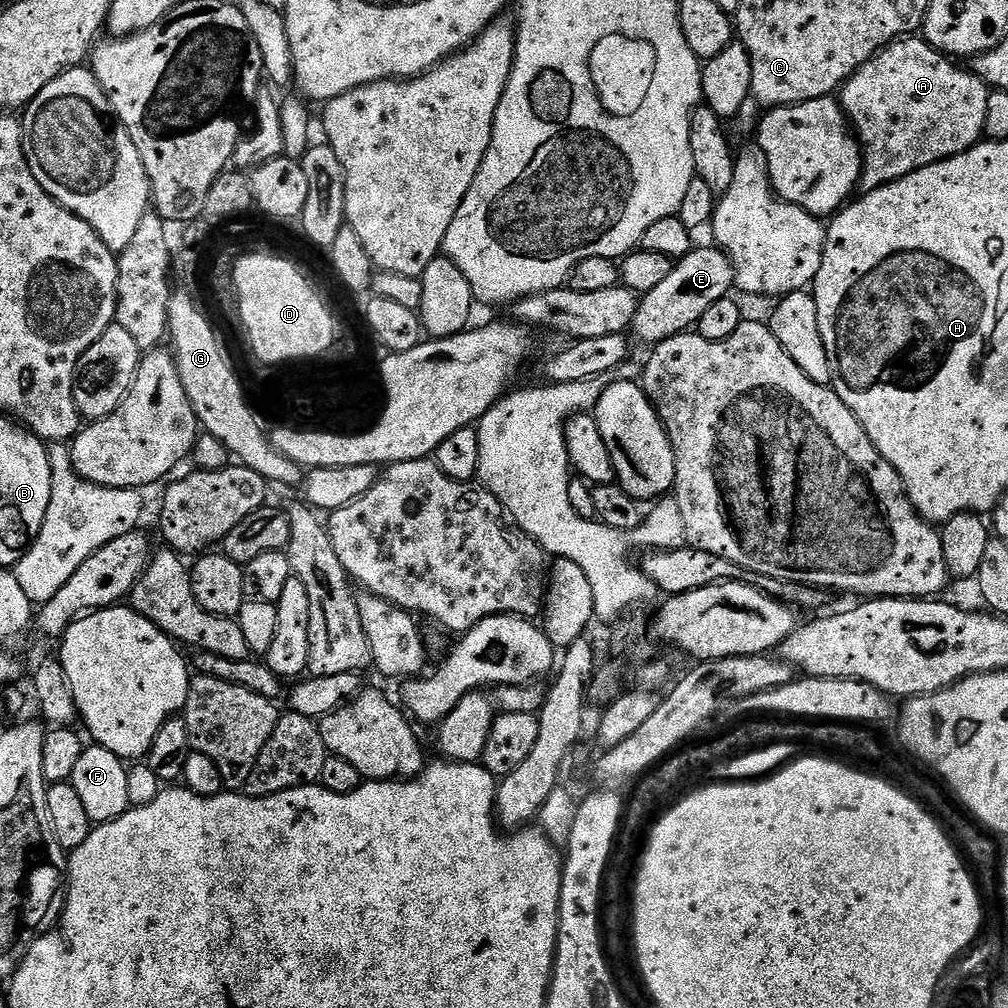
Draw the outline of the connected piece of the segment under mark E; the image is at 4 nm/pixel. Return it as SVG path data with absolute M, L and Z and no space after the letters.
M715 246L693 247L692 251L673 263L670 275L659 286L643 293L636 306L631 331L636 331L637 338L645 340L648 346L655 346L679 332L687 332L699 325L702 314L706 314L714 302L725 299L731 293L728 291L733 291L735 282L734 269L725 252Z

